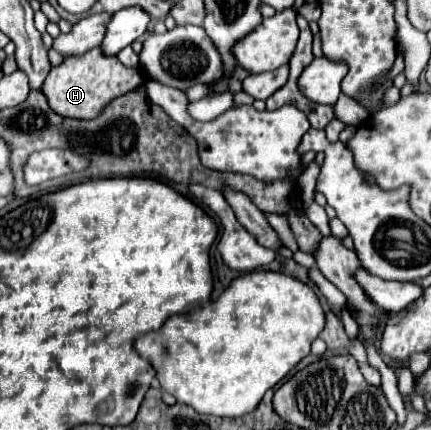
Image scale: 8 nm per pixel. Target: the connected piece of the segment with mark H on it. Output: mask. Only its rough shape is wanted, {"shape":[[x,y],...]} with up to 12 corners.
{"shape":[[100,48],[52,68],[42,94],[56,114],[94,120],[144,82]]}

